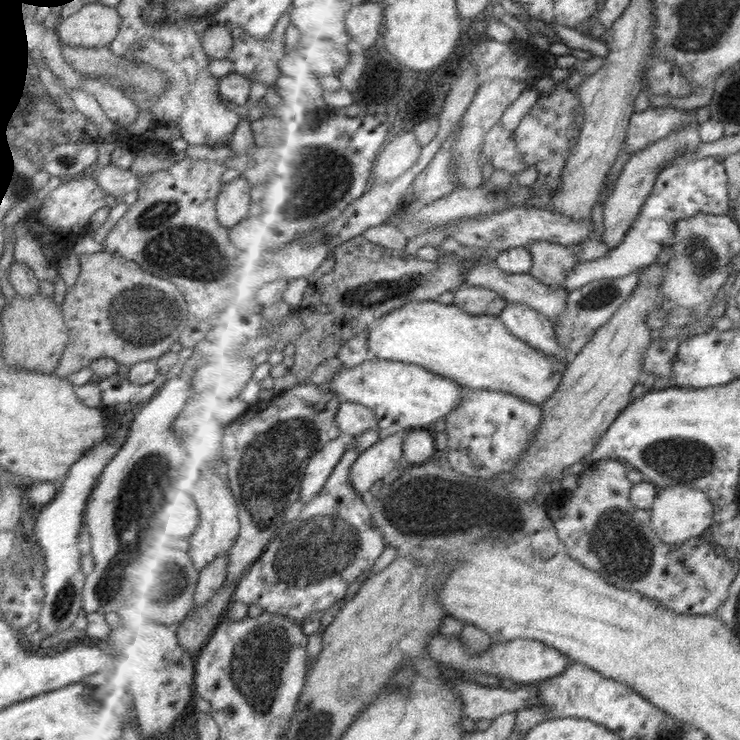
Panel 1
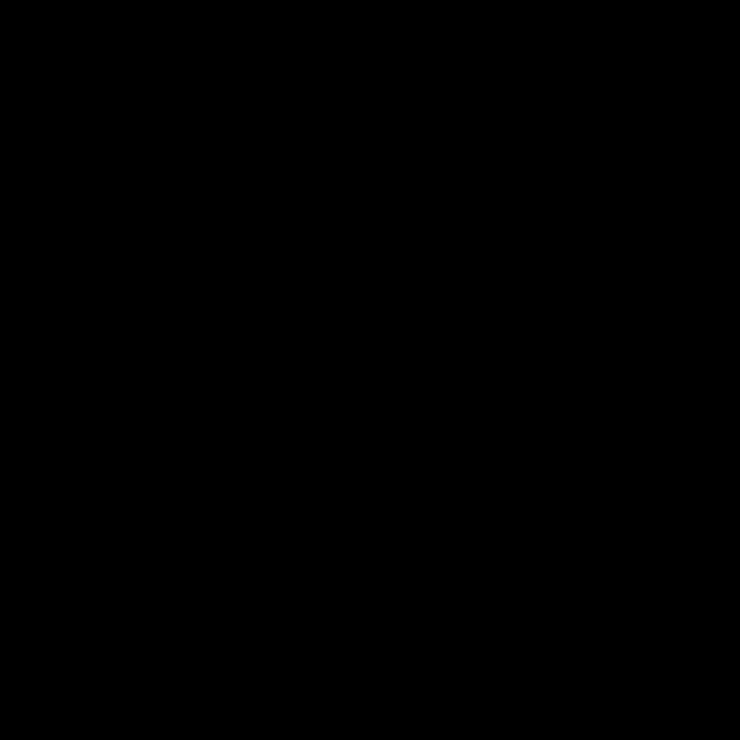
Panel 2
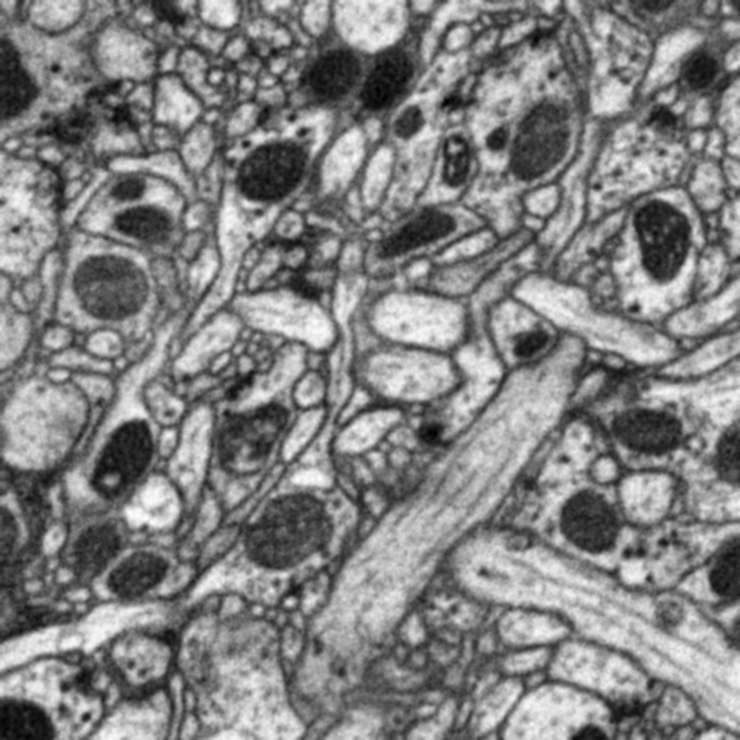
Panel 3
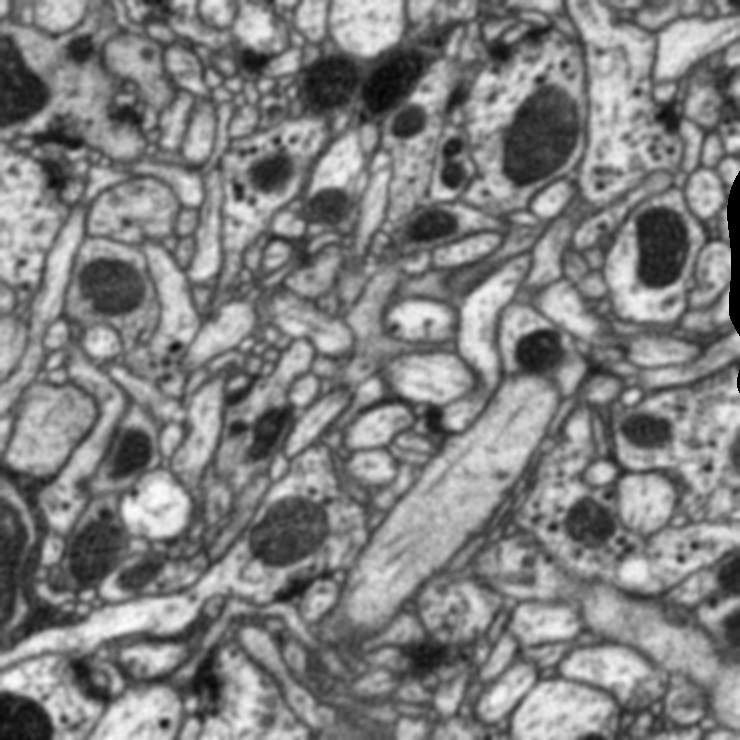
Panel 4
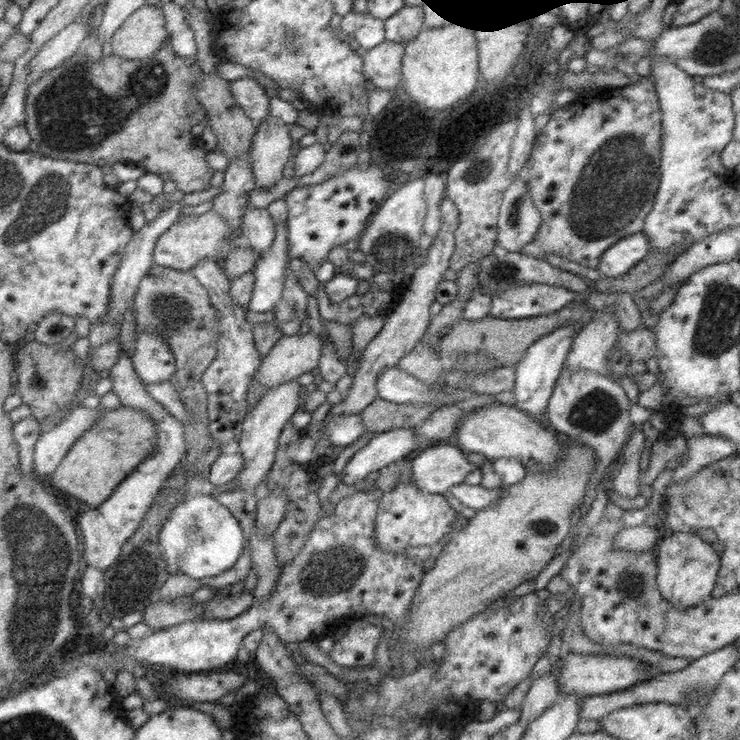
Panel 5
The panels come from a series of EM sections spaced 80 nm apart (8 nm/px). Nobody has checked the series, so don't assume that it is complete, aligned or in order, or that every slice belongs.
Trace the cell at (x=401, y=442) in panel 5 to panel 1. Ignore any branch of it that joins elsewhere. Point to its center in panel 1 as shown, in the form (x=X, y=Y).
(x=318, y=468)

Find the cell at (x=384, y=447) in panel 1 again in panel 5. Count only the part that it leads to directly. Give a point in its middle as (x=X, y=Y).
(x=437, y=469)

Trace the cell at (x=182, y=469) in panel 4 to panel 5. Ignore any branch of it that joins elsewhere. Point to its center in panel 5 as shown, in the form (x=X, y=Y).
(x=263, y=423)

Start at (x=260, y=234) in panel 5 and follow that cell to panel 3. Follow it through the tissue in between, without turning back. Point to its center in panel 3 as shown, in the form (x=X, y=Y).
(x=167, y=164)

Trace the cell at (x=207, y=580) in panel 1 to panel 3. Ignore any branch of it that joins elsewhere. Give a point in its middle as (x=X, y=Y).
(x=209, y=515)

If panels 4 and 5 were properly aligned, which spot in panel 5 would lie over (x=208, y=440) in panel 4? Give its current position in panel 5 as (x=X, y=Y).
(x=255, y=474)

